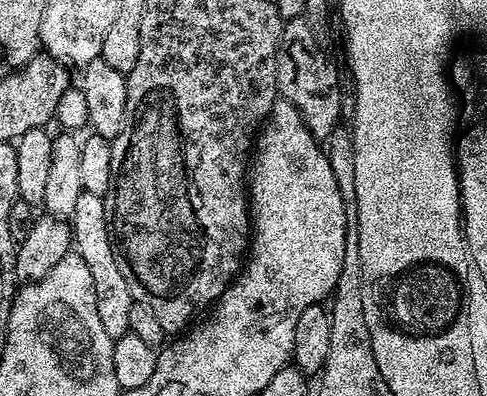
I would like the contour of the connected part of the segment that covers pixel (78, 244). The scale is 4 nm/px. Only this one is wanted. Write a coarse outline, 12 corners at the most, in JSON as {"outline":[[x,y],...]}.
{"outline":[[82,190],[68,222],[113,340],[135,302],[116,265],[107,200]]}

